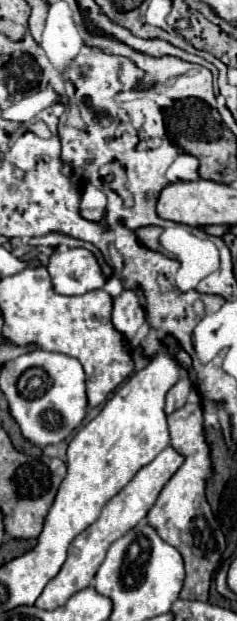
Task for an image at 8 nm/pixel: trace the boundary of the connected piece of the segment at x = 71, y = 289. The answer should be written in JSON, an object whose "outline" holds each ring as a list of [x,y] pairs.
{"outline":[[[55,248],[47,270],[53,278],[55,292],[65,296],[77,296],[105,286],[105,276],[95,254],[85,248]]]}

